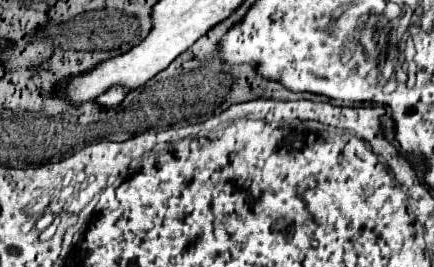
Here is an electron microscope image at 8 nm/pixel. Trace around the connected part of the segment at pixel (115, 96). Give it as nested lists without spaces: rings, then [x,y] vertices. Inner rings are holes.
[[[115,86],[115,88],[111,88],[109,92],[105,92],[103,96],[99,96],[99,98],[97,98],[97,102],[99,102],[103,108],[111,108],[111,106],[117,106],[117,104],[125,98],[125,94],[127,94],[127,90],[125,90],[125,88]]]

